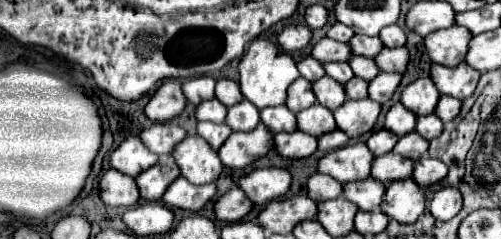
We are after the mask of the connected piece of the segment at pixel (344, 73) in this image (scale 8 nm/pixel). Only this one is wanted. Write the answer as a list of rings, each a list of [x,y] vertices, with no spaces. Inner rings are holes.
[[[346,61],[344,63],[324,63],[324,71],[328,77],[336,79],[338,83],[346,83],[346,79],[354,77],[354,73]]]

